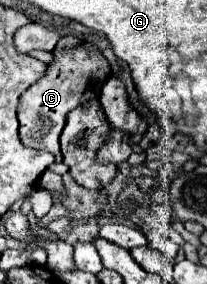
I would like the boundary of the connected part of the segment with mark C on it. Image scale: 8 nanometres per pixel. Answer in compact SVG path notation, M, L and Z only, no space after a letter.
M84 44L70 50L54 50L52 54L54 60L48 64L46 74L34 86L22 92L18 104L18 120L22 144L54 154L58 162L58 138L66 124L66 114L82 102L94 96L98 98L104 80L110 76L110 64L92 44Z

